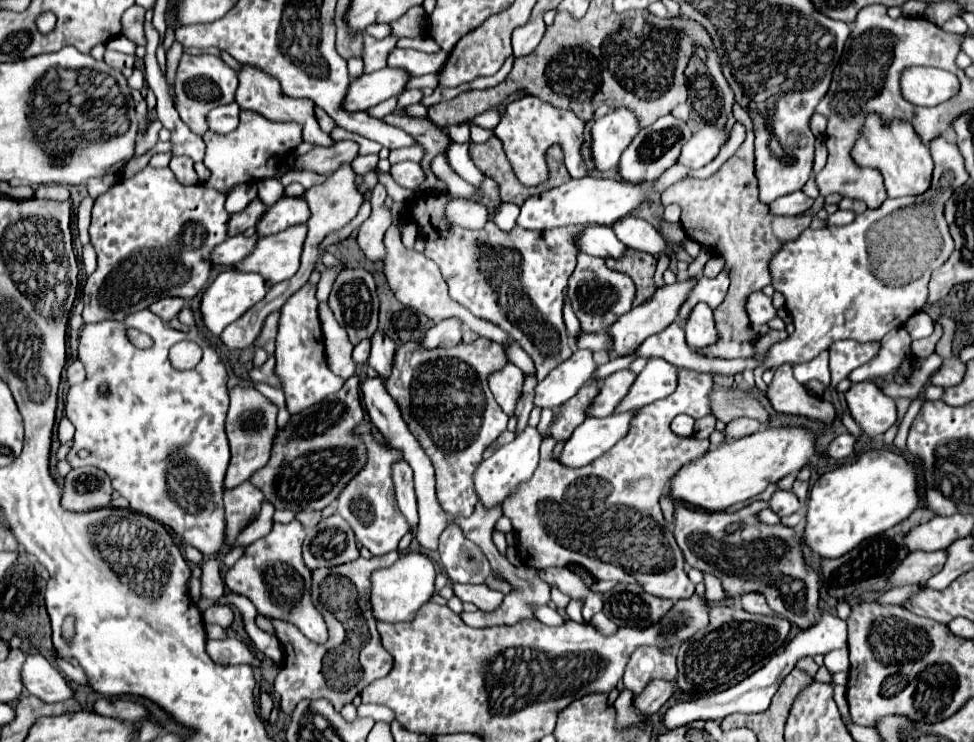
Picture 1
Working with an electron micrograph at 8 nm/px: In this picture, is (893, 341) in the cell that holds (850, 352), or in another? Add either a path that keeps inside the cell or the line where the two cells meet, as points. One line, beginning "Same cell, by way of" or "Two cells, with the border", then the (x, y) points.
Two cells, with the border (848, 379), (855, 369), (867, 364), (877, 355), (880, 349), (880, 342)

